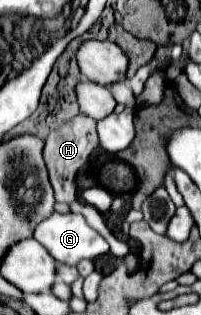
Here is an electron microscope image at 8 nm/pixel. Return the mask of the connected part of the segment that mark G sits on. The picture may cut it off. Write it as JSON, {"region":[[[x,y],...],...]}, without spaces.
{"region":[[[54,213],[52,217],[48,217],[46,221],[42,221],[36,231],[34,231],[34,239],[40,241],[46,251],[60,263],[64,265],[78,265],[82,259],[96,259],[100,255],[106,255],[110,251],[106,239],[94,231],[86,219],[78,213],[68,213],[68,215],[60,215],[60,213]]]}

